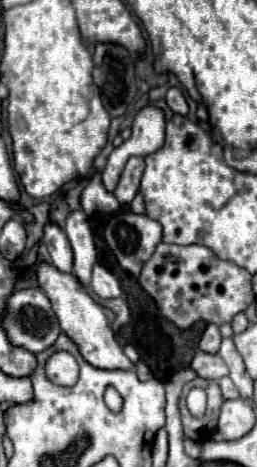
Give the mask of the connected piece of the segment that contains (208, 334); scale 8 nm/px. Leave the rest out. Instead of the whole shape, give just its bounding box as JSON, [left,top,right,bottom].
[200,325,222,353]

